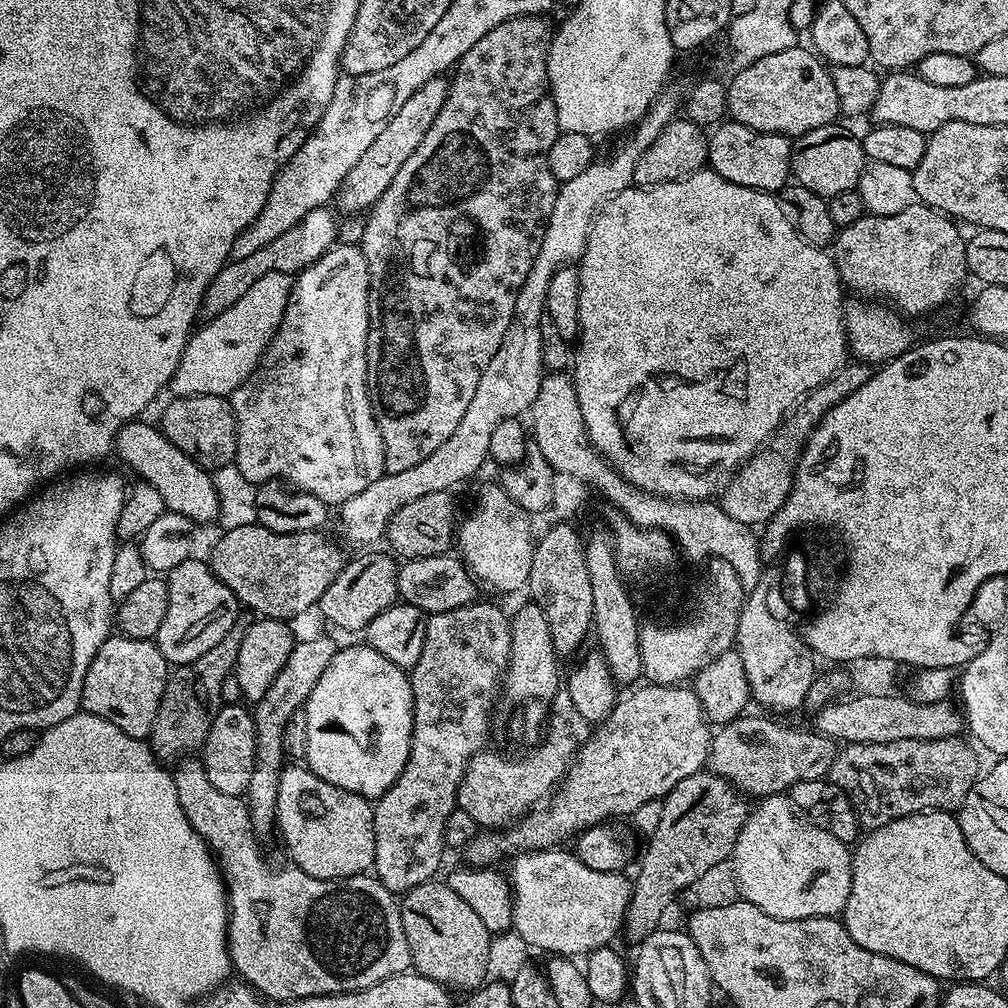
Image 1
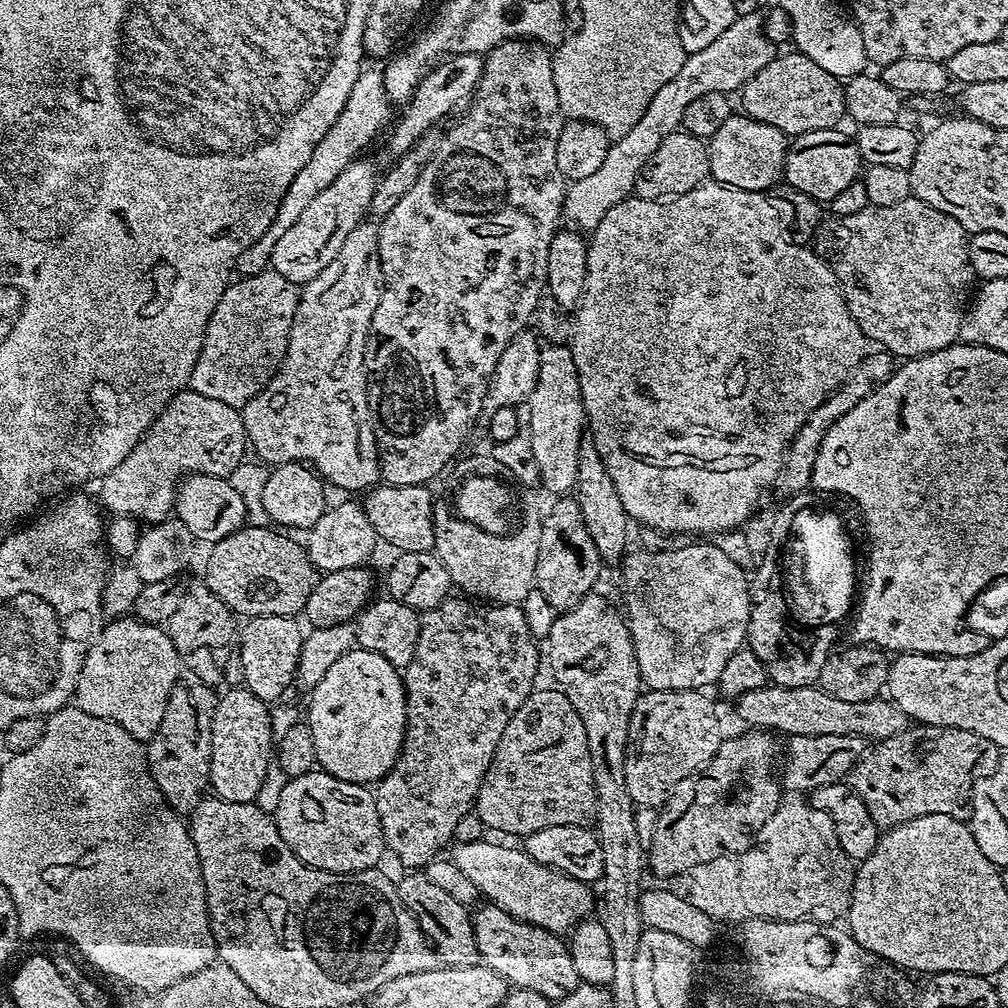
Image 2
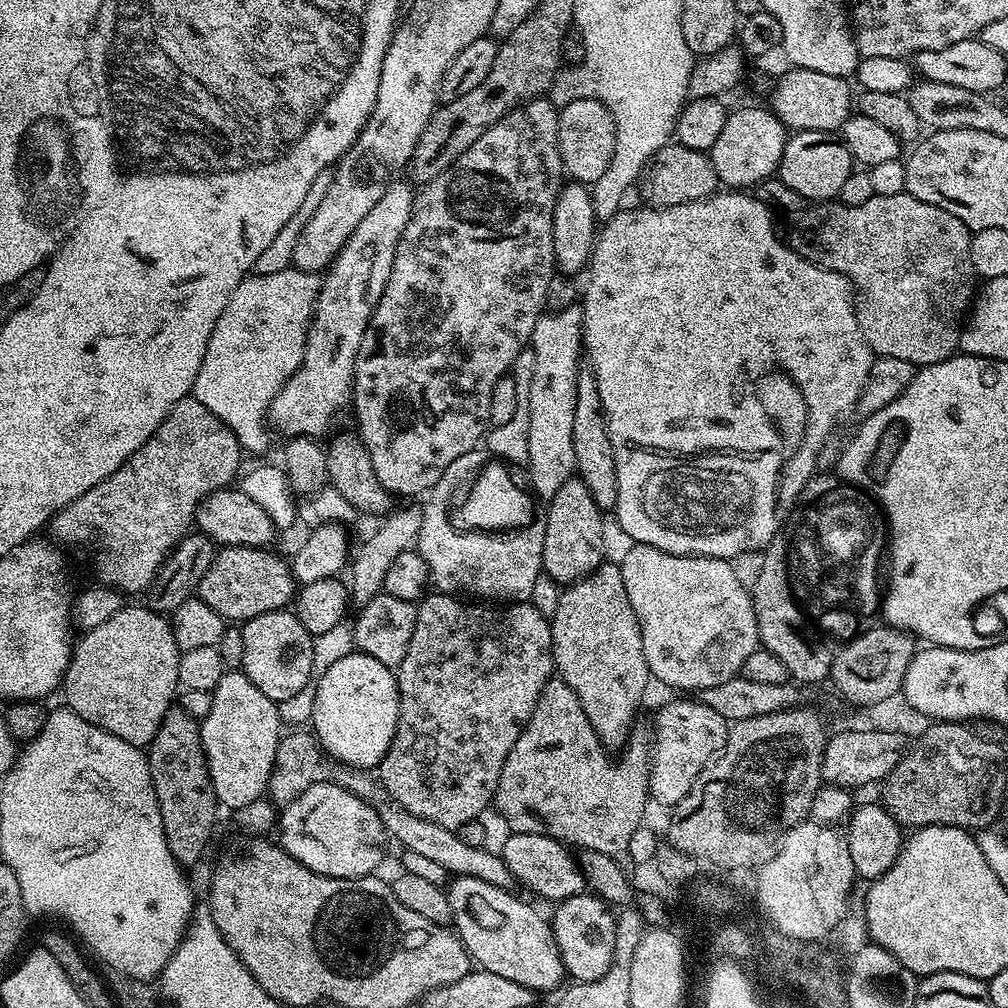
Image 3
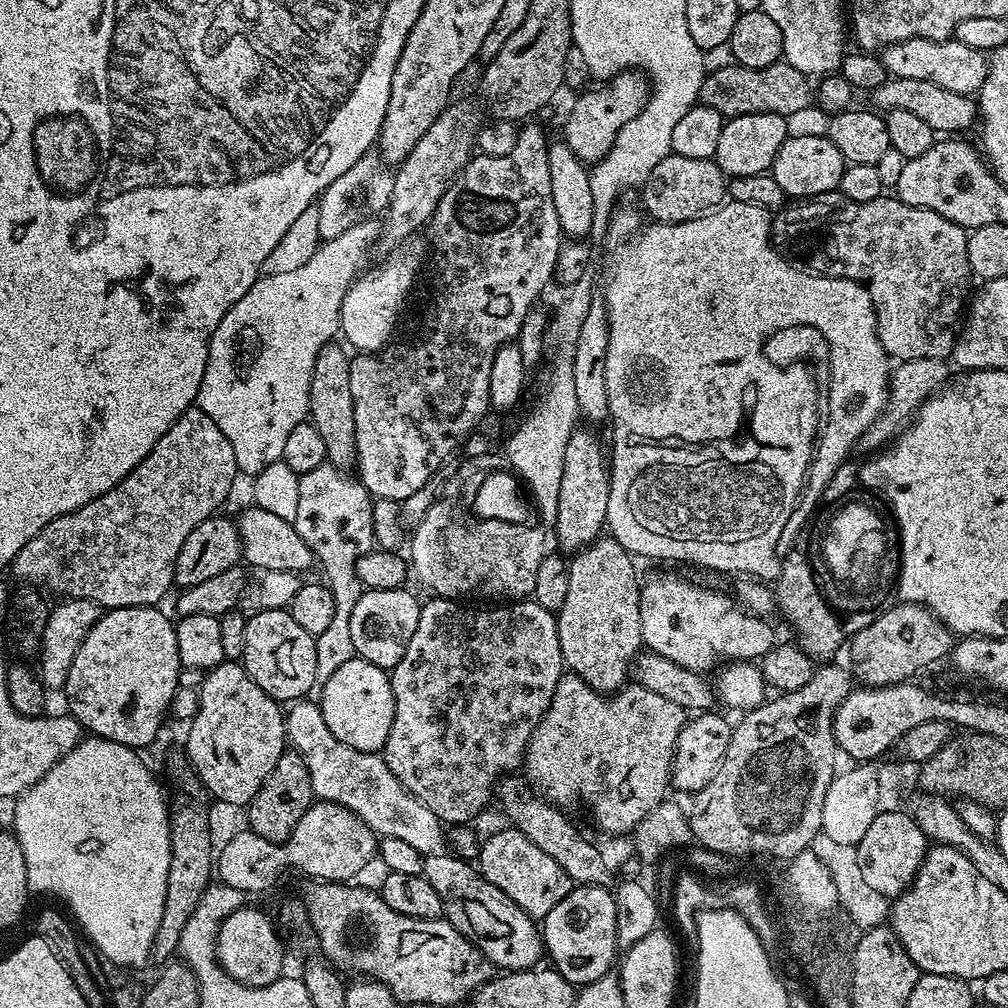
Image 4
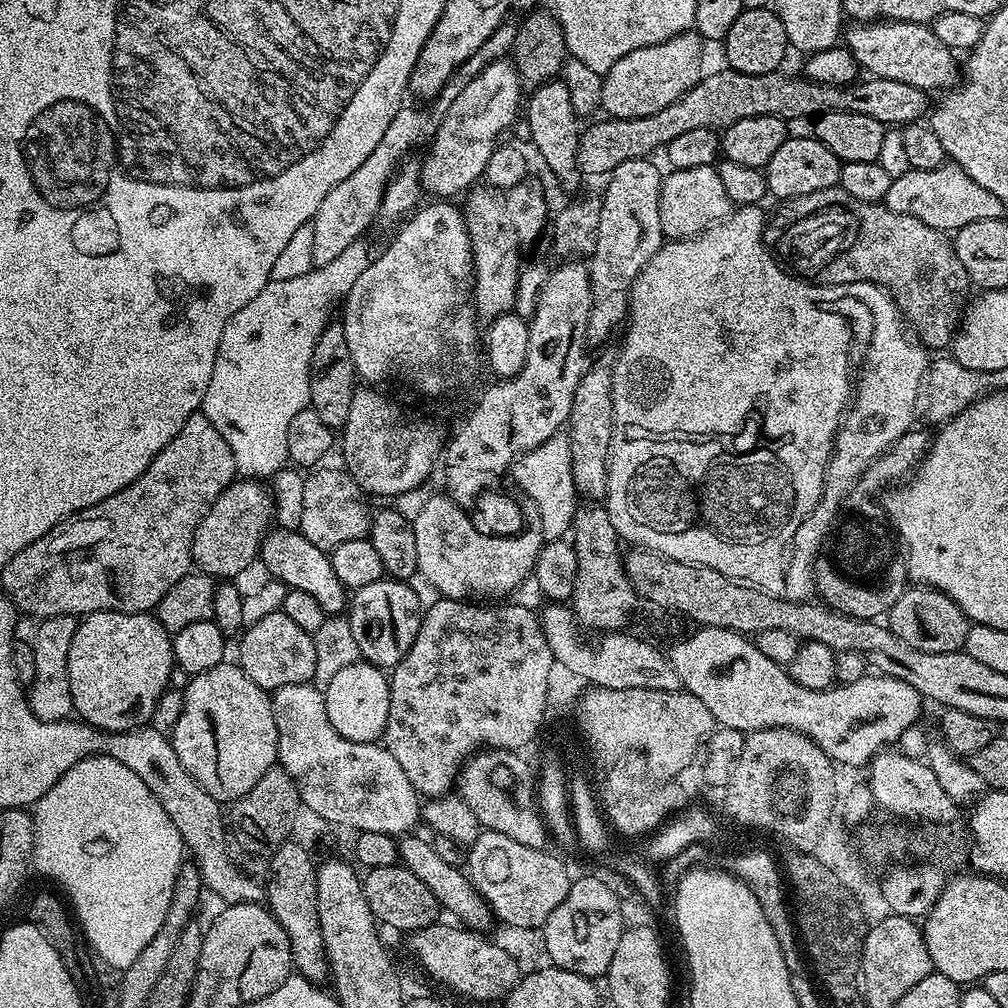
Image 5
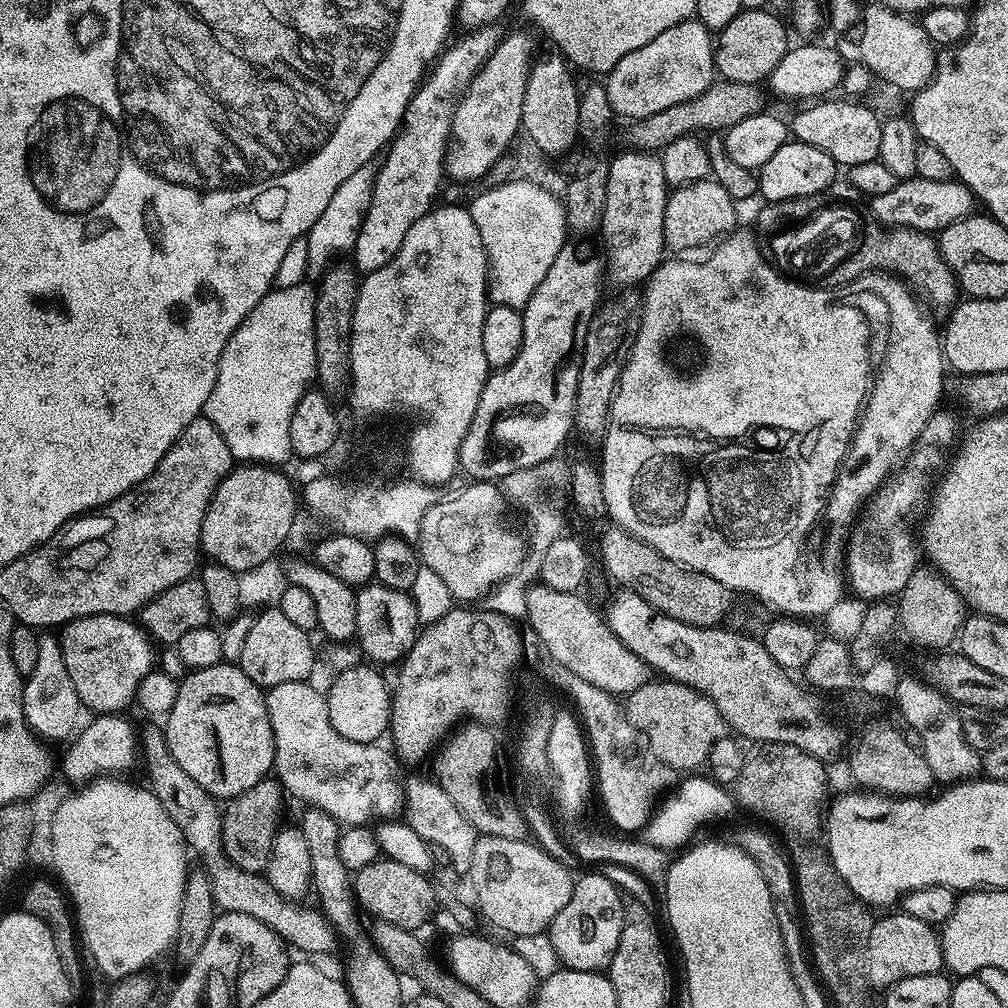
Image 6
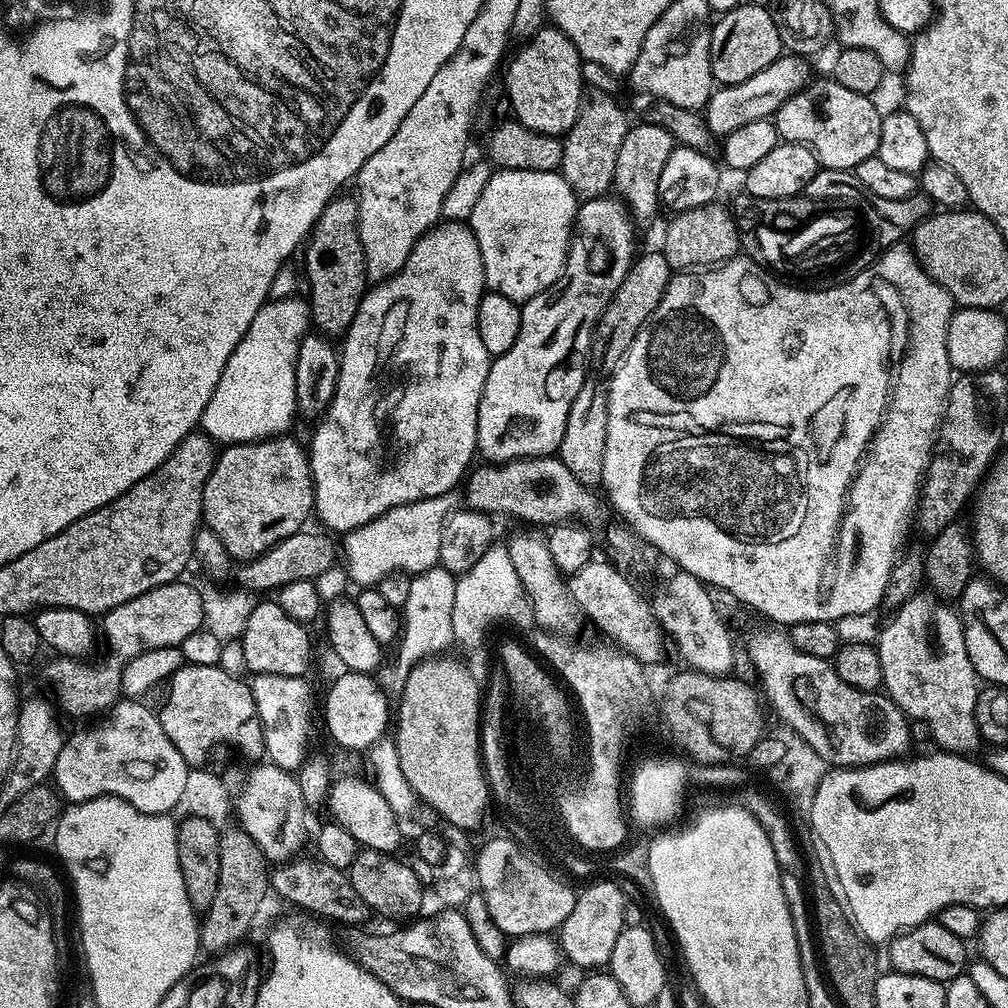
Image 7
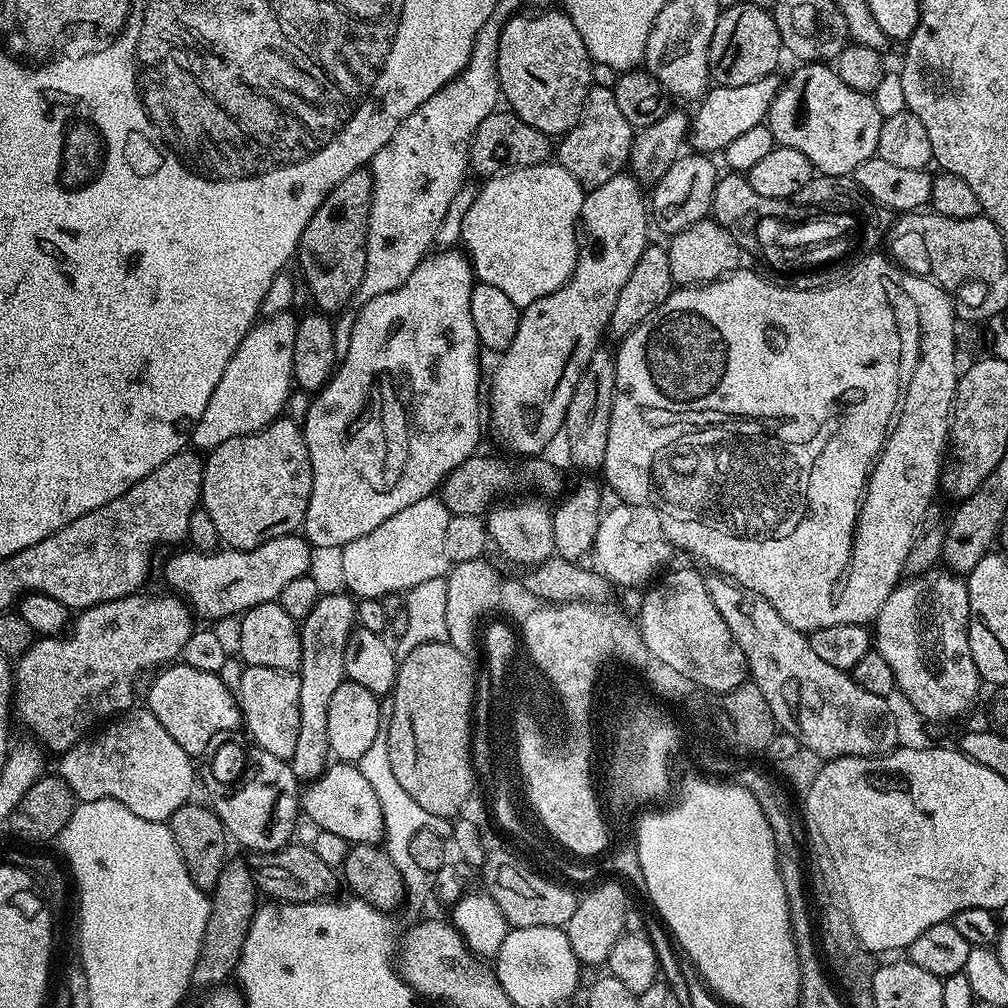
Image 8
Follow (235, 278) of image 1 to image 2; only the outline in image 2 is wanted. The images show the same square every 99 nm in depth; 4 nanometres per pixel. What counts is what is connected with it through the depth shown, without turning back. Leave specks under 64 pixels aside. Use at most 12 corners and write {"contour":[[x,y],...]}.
{"contour":[[357,158],[278,238],[271,271],[303,286],[365,219],[378,171]]}

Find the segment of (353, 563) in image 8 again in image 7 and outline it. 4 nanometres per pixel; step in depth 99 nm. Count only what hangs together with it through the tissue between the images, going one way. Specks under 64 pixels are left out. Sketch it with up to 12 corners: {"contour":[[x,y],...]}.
{"contour":[[453,495],[392,507],[345,533],[349,579],[439,563]]}

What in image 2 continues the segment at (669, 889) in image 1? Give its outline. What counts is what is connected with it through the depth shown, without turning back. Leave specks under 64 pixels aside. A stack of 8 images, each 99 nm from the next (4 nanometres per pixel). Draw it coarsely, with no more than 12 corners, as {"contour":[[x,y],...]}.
{"contour":[[748,730],[682,778],[646,864],[676,876],[744,852],[782,799]]}

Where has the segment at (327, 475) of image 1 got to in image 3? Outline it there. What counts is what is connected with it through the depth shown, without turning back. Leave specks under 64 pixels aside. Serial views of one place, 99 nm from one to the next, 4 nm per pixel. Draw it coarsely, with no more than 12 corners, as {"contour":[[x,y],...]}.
{"contour":[[393,180],[323,273],[302,362],[266,420],[323,437],[412,217]]}

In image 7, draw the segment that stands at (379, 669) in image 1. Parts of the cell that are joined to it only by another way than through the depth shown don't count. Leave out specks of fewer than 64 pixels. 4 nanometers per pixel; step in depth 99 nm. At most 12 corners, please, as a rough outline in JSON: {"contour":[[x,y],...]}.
{"contour":[[375,675],[327,685],[324,724],[344,748],[367,750],[390,728]]}

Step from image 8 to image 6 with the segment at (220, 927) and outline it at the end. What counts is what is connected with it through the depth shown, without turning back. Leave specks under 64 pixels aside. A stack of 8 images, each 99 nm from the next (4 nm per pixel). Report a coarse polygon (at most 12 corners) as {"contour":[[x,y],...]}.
{"contour":[[265,778],[221,813],[224,854],[259,875],[284,792]]}

